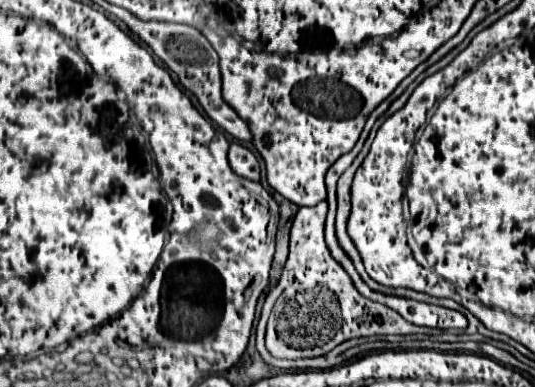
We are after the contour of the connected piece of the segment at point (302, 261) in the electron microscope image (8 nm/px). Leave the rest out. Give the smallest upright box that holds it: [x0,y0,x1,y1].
[256,201,417,371]

